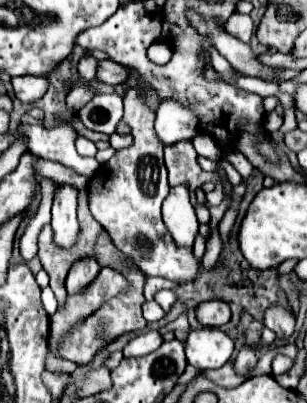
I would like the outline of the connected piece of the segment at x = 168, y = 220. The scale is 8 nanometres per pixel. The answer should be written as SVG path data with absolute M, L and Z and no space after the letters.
M184 186L170 190L168 198L162 204L162 220L168 228L172 240L180 248L192 248L198 236L198 220L194 206L190 204L190 194Z

